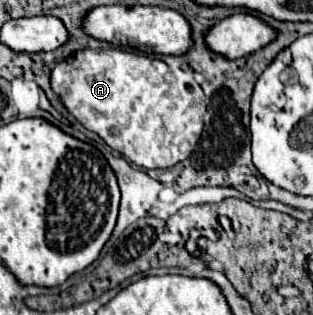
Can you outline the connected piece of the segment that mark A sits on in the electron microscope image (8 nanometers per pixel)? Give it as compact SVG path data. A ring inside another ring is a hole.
M83 49L75 51L67 59L55 63L49 75L53 93L63 101L67 111L89 131L97 133L111 149L119 151L127 161L143 169L169 169L185 161L195 149L201 131L207 105L203 101L203 89L195 81L193 73L171 69L161 59L151 59L147 53L123 49Z

